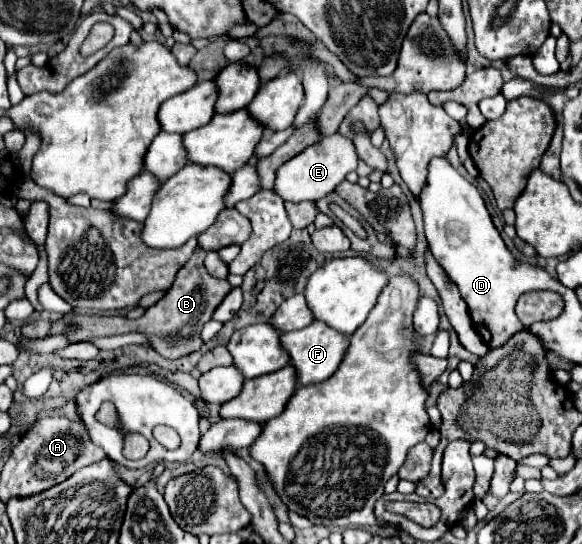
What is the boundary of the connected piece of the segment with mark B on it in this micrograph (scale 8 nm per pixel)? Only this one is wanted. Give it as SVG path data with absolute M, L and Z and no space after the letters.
M201 246L195 248L191 260L177 272L177 278L169 292L149 310L139 320L129 320L129 318L91 318L91 316L73 316L73 322L79 324L77 330L67 330L67 336L71 342L83 342L95 336L113 336L113 334L127 334L127 332L141 332L149 338L149 344L153 346L155 352L159 352L167 360L177 360L183 358L195 350L201 348L201 328L205 322L211 320L217 304L231 292L231 284L227 280L219 280L211 276L205 266L205 250Z

